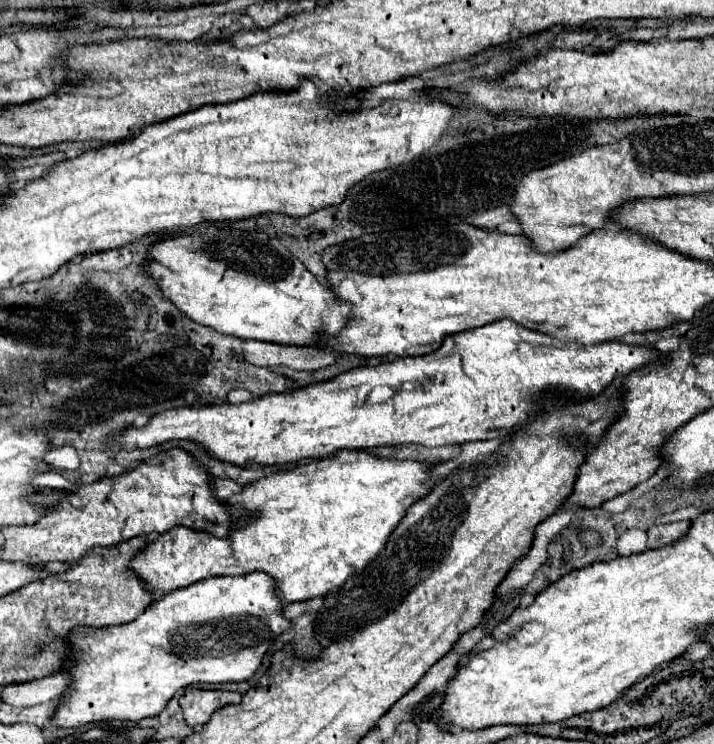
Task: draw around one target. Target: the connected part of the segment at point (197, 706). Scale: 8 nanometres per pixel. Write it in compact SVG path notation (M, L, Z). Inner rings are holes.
M190 689L180 697L184 719L190 727L206 725L214 711L230 703L240 703L242 695L220 689Z

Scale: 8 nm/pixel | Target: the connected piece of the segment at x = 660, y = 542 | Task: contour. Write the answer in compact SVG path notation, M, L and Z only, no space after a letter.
M690 521L654 525L648 529L648 549L660 549L670 543L676 543L680 537L688 533L688 529L690 529Z

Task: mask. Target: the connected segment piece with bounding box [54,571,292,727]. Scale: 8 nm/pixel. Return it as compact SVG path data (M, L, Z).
M264 571L236 577L210 577L176 589L150 603L138 619L124 625L100 629L76 627L70 633L74 663L68 667L68 673L74 677L74 687L68 691L68 699L58 705L54 723L58 727L82 727L90 721L104 719L138 721L158 715L180 687L192 683L216 685L226 681L248 681L260 669L274 641L288 629L292 629L292 623L284 617L284 603L278 599L276 581Z

